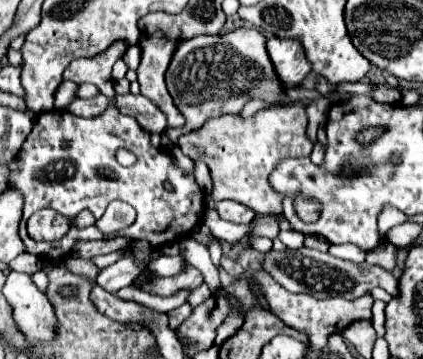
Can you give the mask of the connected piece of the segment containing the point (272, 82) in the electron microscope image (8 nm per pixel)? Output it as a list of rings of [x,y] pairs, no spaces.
[[[245,27],[225,35],[199,35],[179,41],[165,79],[175,105],[187,119],[187,125],[181,129],[183,133],[197,131],[207,119],[239,113],[251,99],[261,99],[269,107],[283,105],[285,87],[275,79],[265,41],[267,37],[259,29]]]

